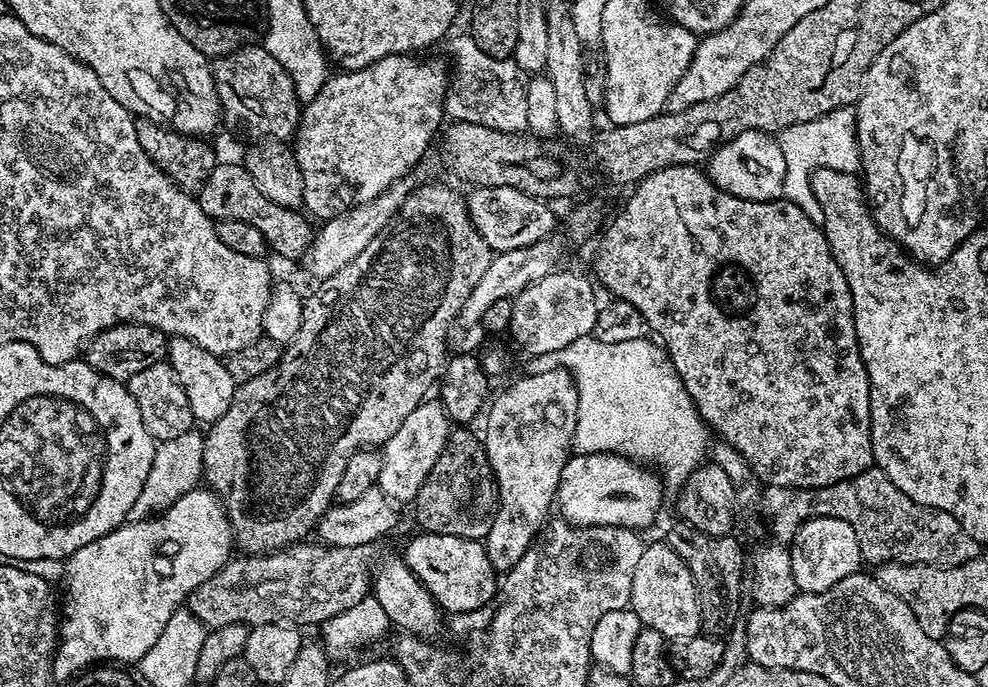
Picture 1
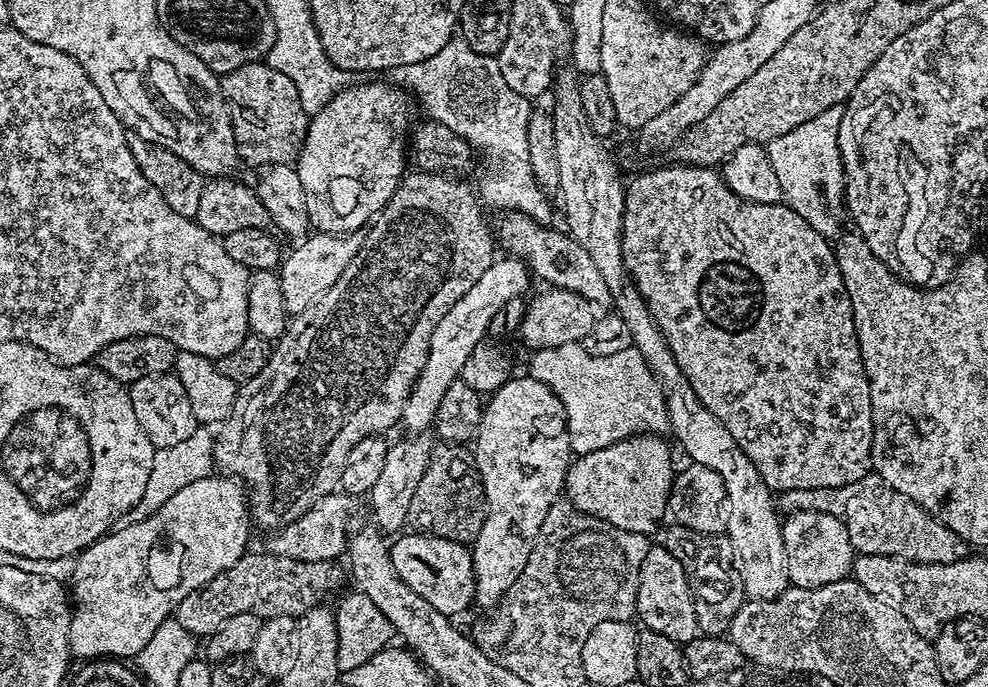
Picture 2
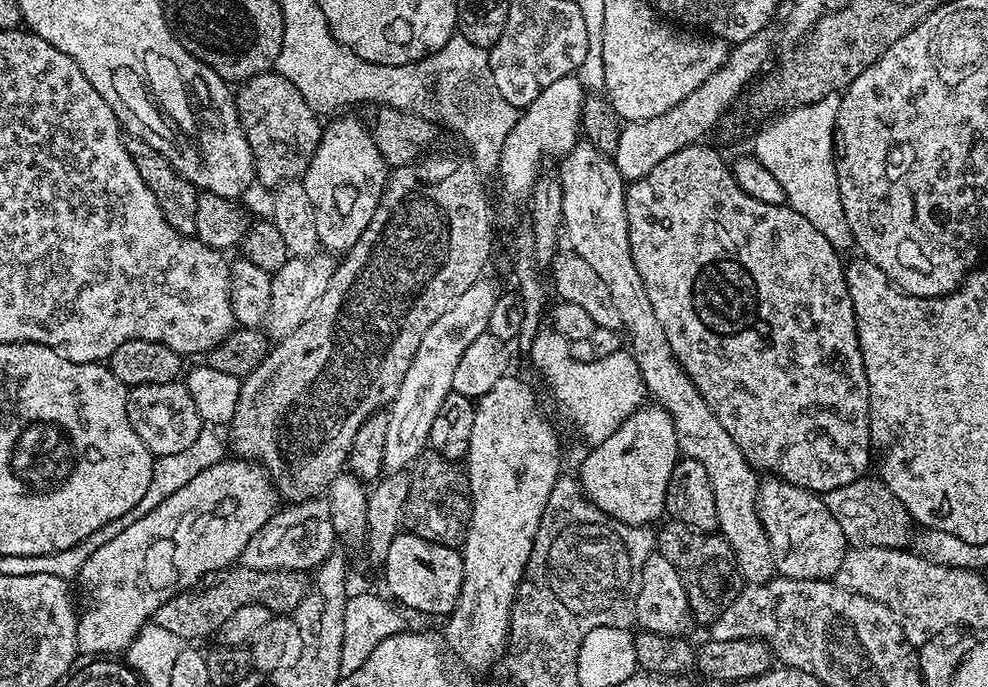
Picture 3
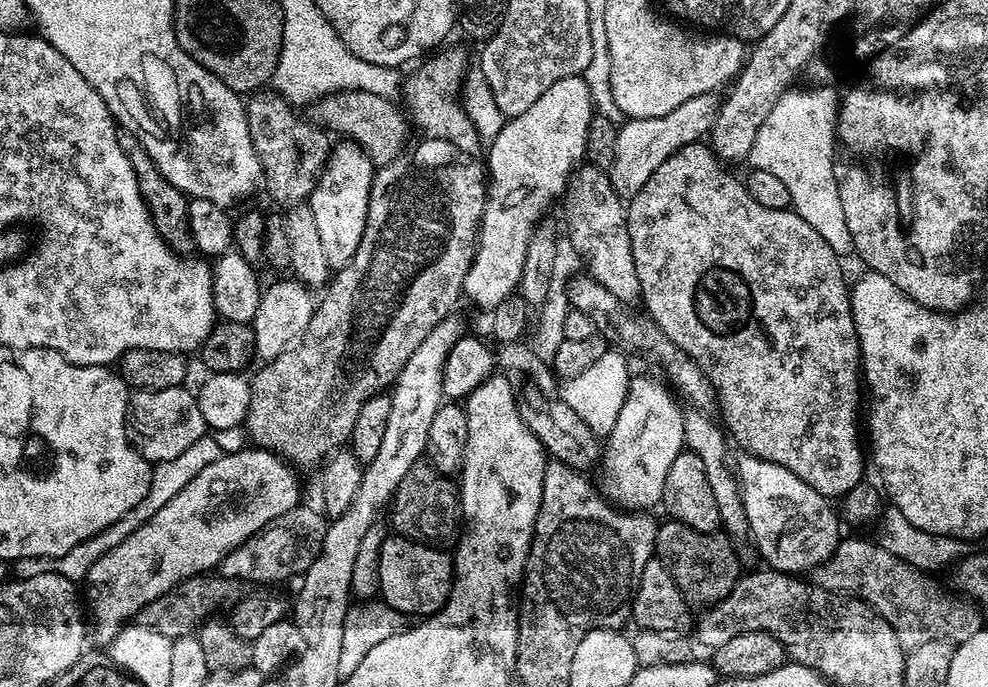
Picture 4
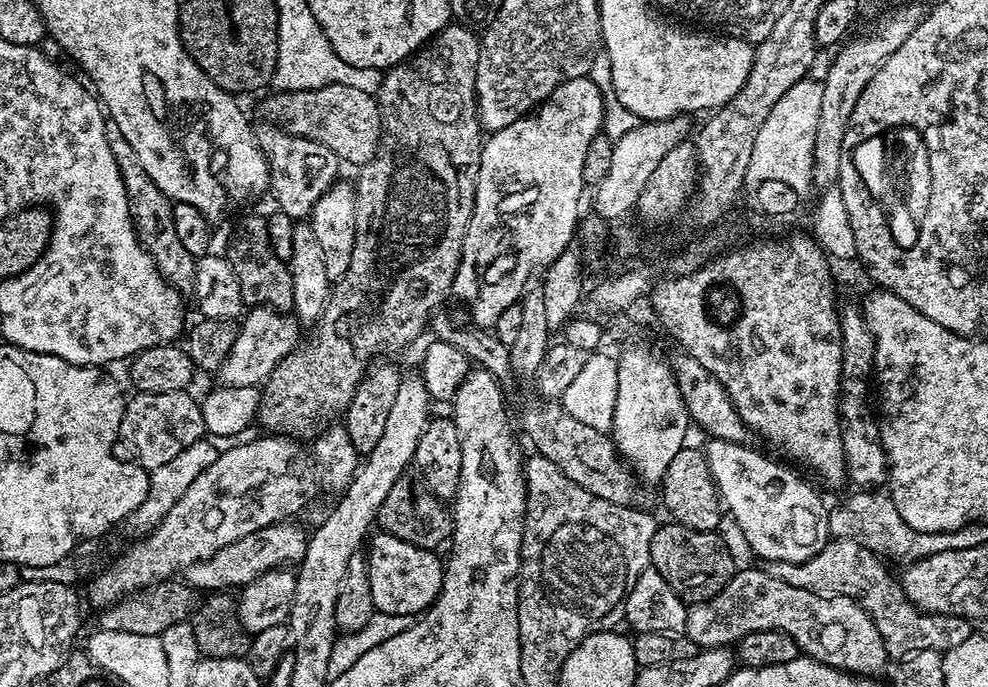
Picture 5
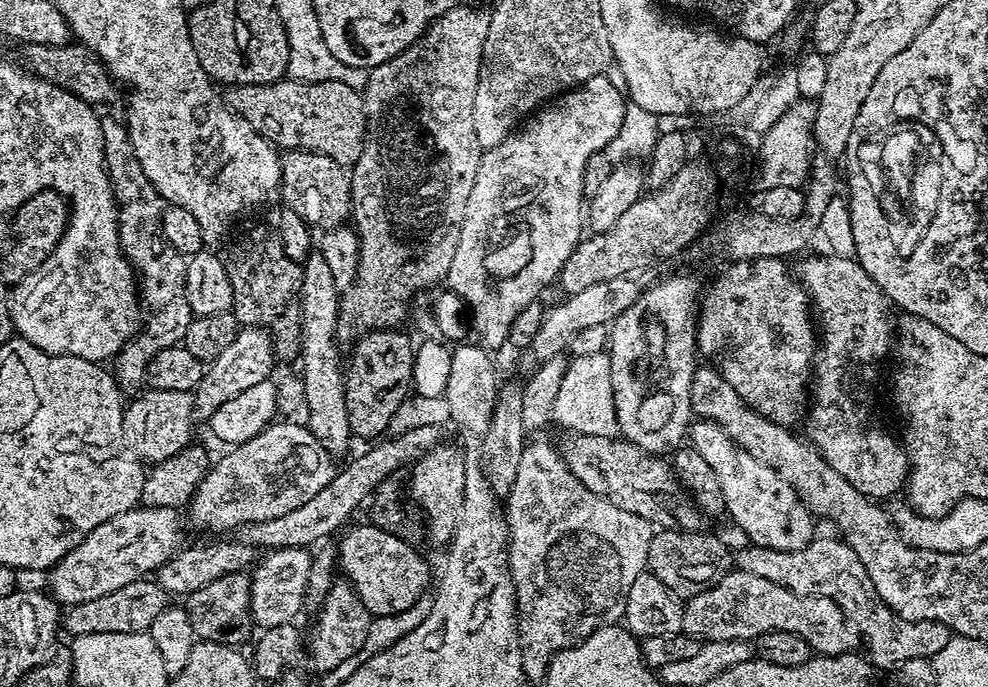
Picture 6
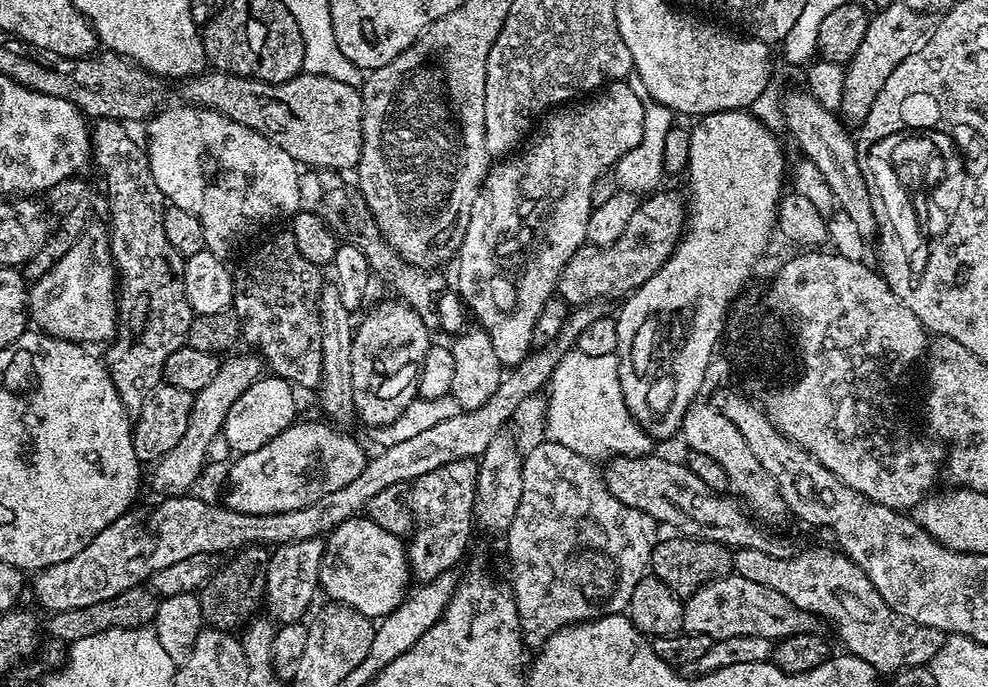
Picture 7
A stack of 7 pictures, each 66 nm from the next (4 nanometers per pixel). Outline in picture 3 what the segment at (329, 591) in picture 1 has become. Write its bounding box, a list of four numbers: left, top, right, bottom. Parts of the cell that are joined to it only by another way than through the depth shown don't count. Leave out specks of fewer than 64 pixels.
[154,564,308,642]

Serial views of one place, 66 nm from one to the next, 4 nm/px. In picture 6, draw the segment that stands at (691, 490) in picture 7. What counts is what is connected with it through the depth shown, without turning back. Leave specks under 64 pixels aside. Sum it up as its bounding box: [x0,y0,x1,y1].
[558,433,704,531]

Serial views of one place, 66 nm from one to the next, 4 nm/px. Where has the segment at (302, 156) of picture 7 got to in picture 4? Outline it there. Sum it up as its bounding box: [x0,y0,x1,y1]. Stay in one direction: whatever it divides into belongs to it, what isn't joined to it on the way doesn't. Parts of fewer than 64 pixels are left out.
[310,90,410,166]

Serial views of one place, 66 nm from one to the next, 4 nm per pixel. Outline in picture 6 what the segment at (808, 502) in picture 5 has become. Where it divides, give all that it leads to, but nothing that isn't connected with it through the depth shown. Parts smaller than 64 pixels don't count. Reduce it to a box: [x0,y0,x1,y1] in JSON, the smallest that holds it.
[690,419,814,552]

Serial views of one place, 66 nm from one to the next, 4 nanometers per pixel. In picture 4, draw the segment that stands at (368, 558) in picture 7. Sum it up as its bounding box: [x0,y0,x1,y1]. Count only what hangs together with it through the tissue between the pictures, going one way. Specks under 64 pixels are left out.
[379,537,455,618]

